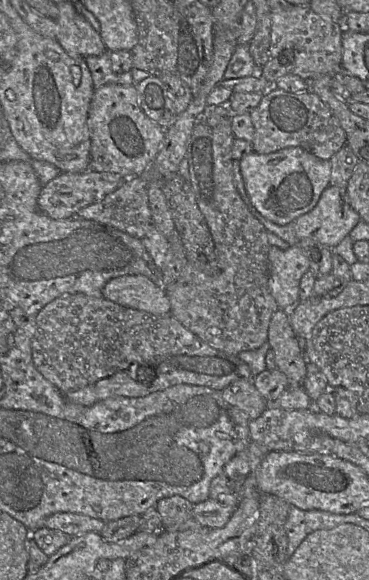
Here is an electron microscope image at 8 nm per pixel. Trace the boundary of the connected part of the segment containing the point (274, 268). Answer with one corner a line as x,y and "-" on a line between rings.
270,246
268,288
279,309
299,302
301,277
309,270
309,260
302,249
290,246
286,250

